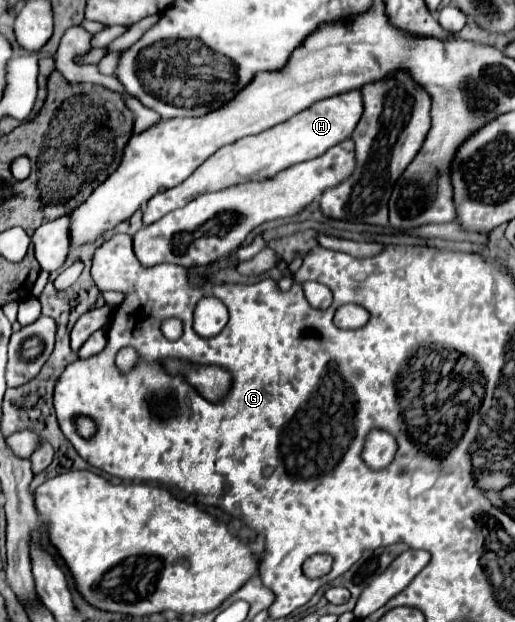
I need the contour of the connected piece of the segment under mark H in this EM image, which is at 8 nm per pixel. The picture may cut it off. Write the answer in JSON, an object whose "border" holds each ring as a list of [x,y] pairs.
{"border":[[[347,91],[347,93],[321,99],[309,109],[291,117],[289,121],[279,123],[263,133],[249,135],[231,145],[221,147],[203,165],[199,165],[183,183],[179,183],[173,189],[161,191],[153,199],[149,199],[143,209],[143,225],[155,223],[163,215],[183,207],[185,203],[189,203],[201,193],[219,191],[221,187],[231,187],[231,183],[243,183],[249,179],[265,179],[289,165],[323,155],[329,147],[351,137],[355,125],[361,119],[361,113],[363,113],[363,103],[361,103],[359,91]]]}

